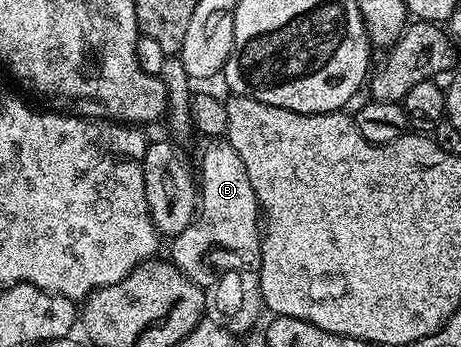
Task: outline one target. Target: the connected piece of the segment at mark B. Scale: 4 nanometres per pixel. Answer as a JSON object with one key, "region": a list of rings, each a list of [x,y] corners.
{"region":[[[218,137],[209,143],[198,164],[199,210],[195,223],[171,242],[170,261],[197,283],[204,275],[204,257],[214,246],[240,253],[241,268],[248,273],[256,273],[262,260],[260,208],[244,161],[228,139]]]}

